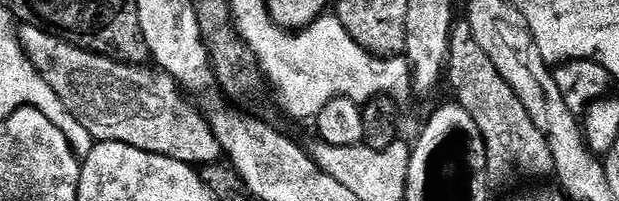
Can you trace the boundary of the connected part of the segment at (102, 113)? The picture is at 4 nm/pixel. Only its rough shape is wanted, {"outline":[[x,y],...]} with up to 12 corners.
{"outline":[[31,24],[16,35],[95,142],[217,164],[209,119],[167,72]]}

